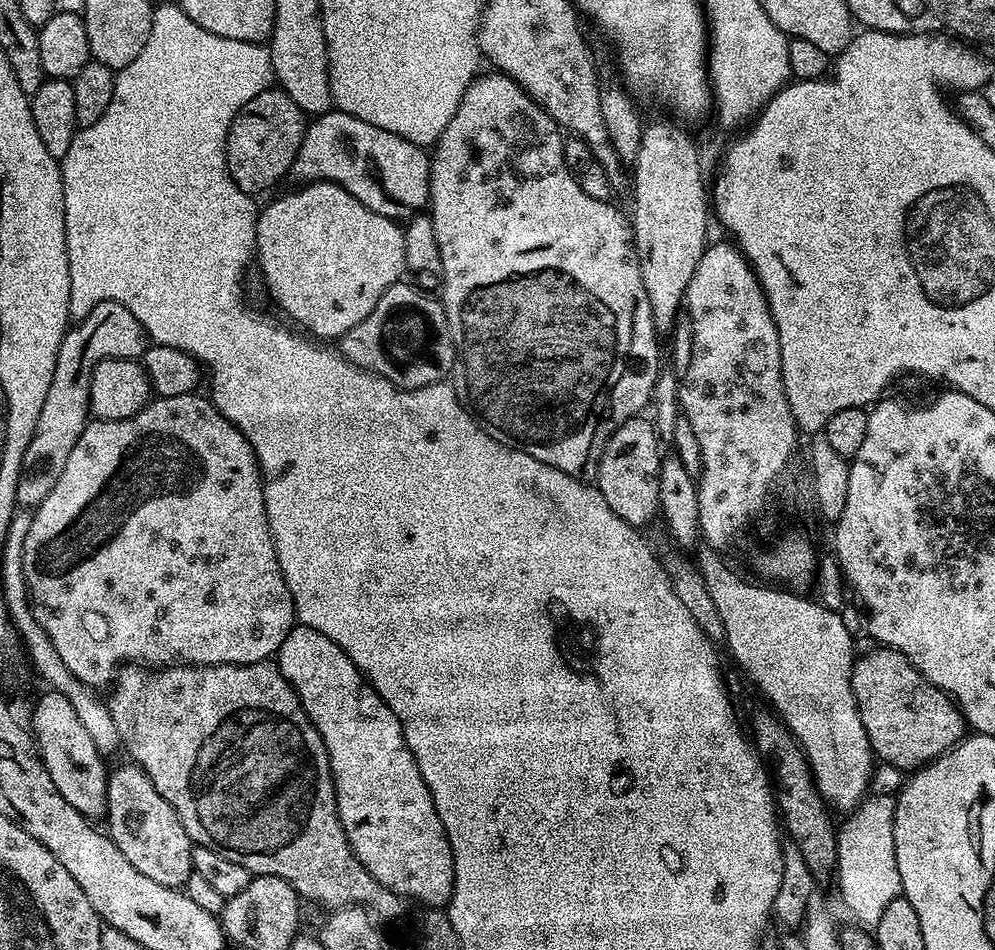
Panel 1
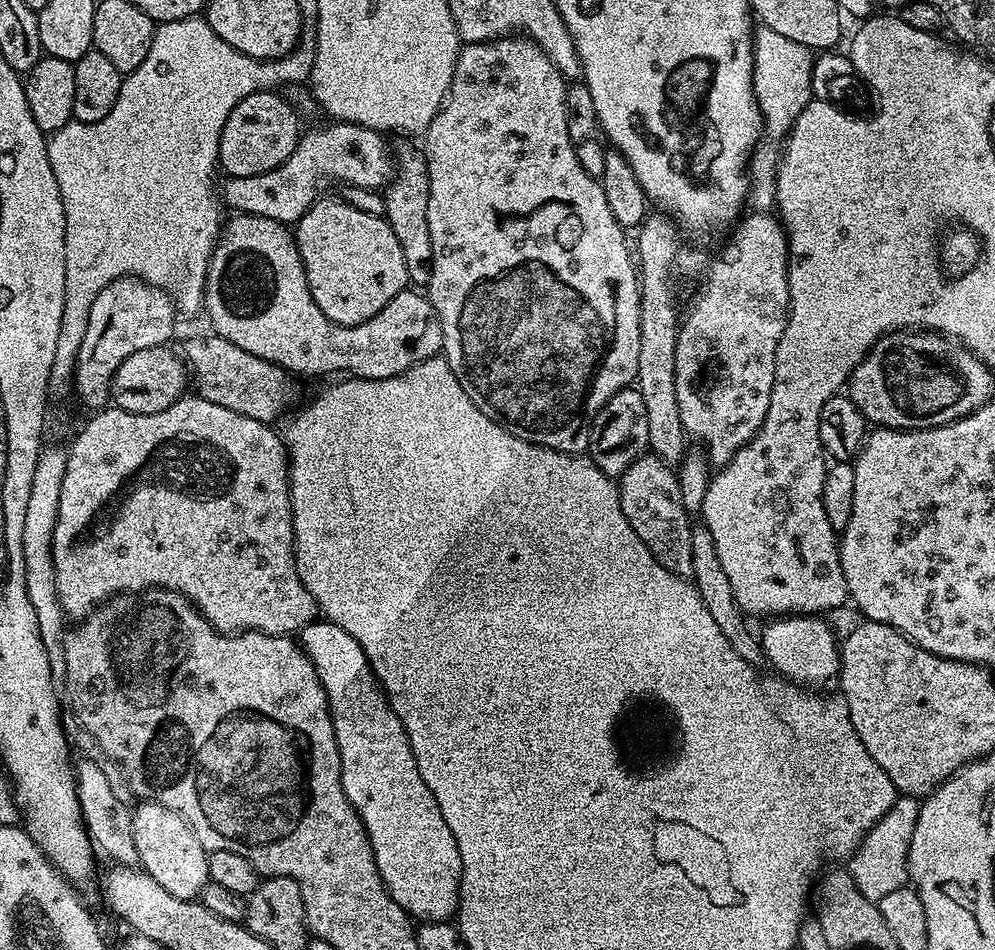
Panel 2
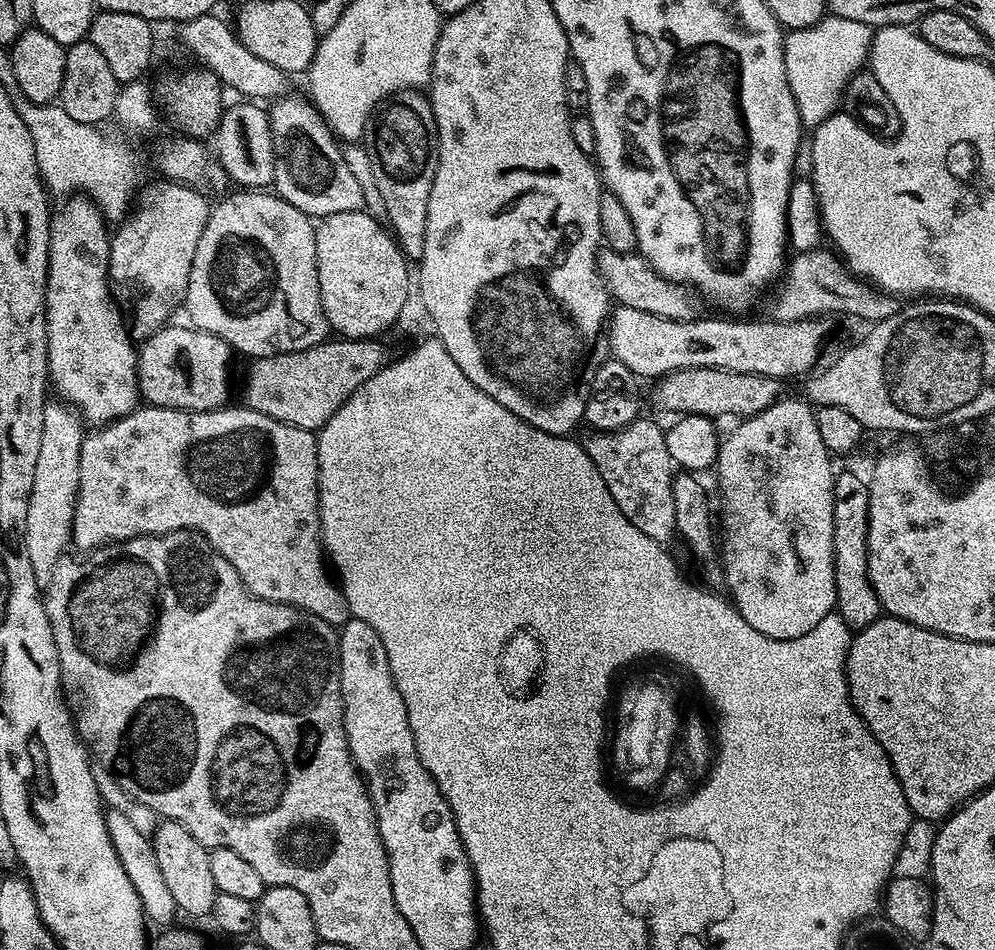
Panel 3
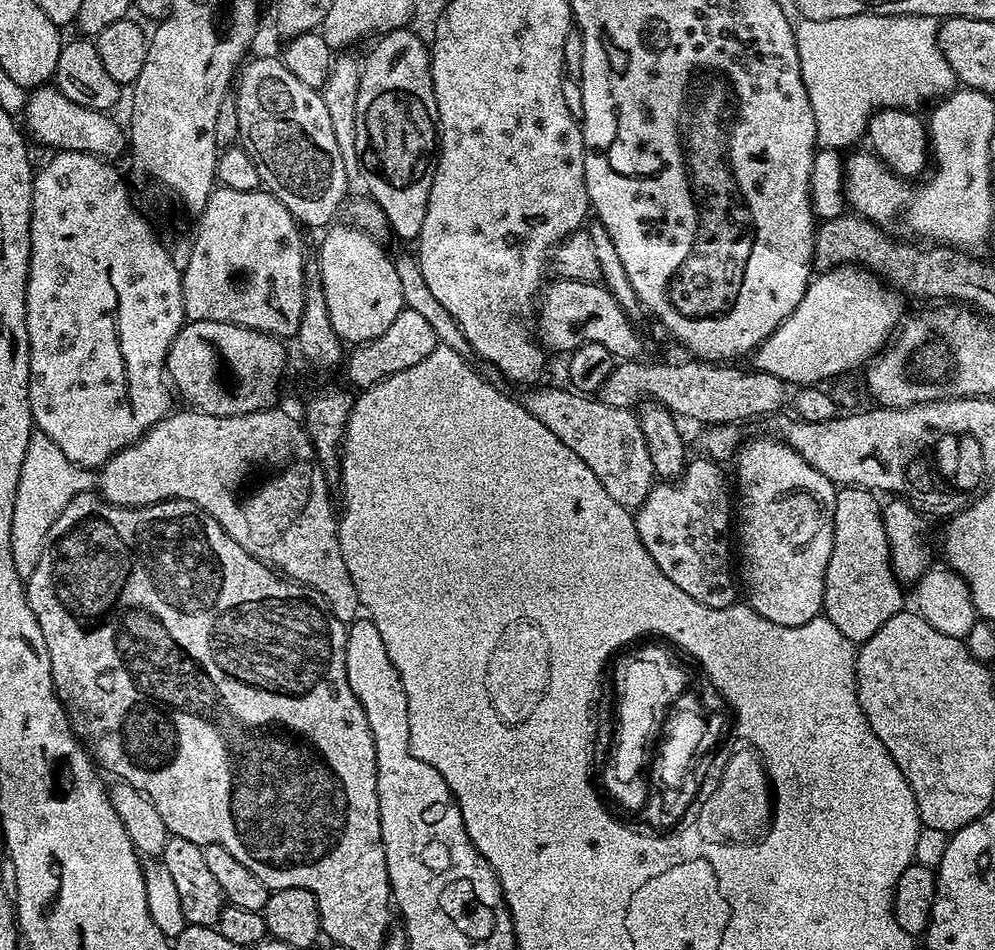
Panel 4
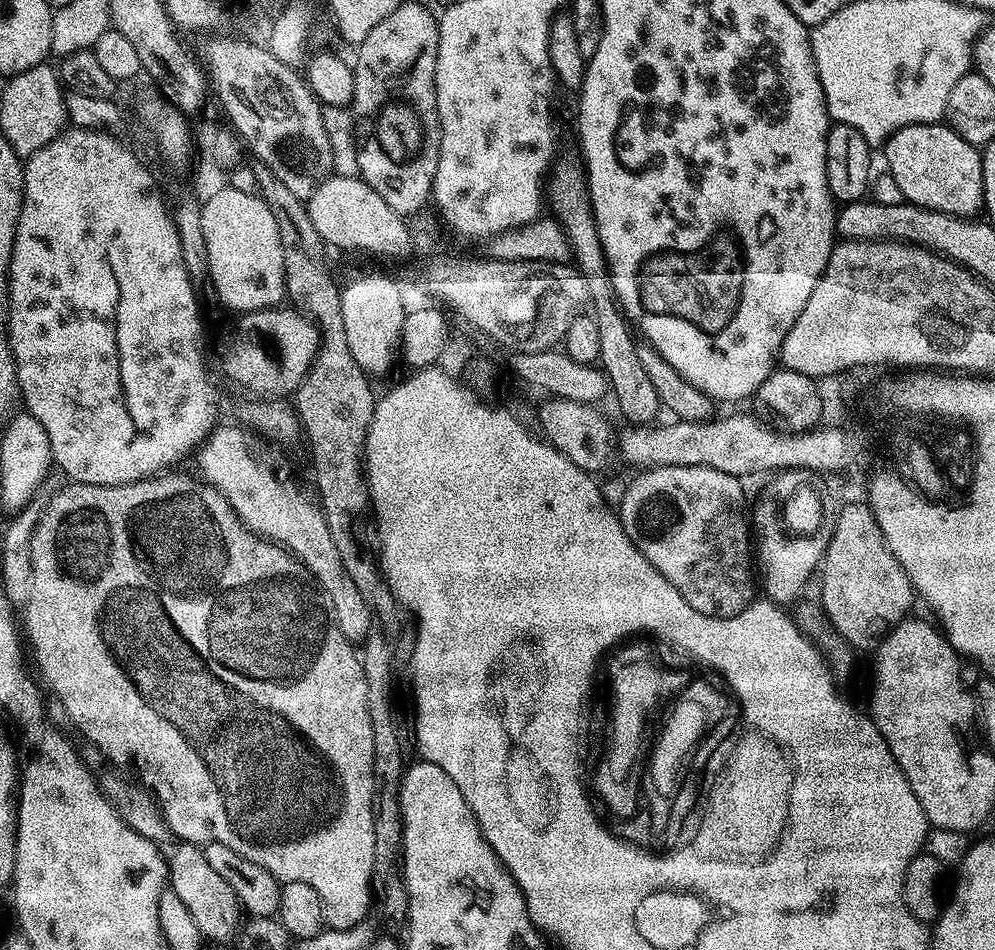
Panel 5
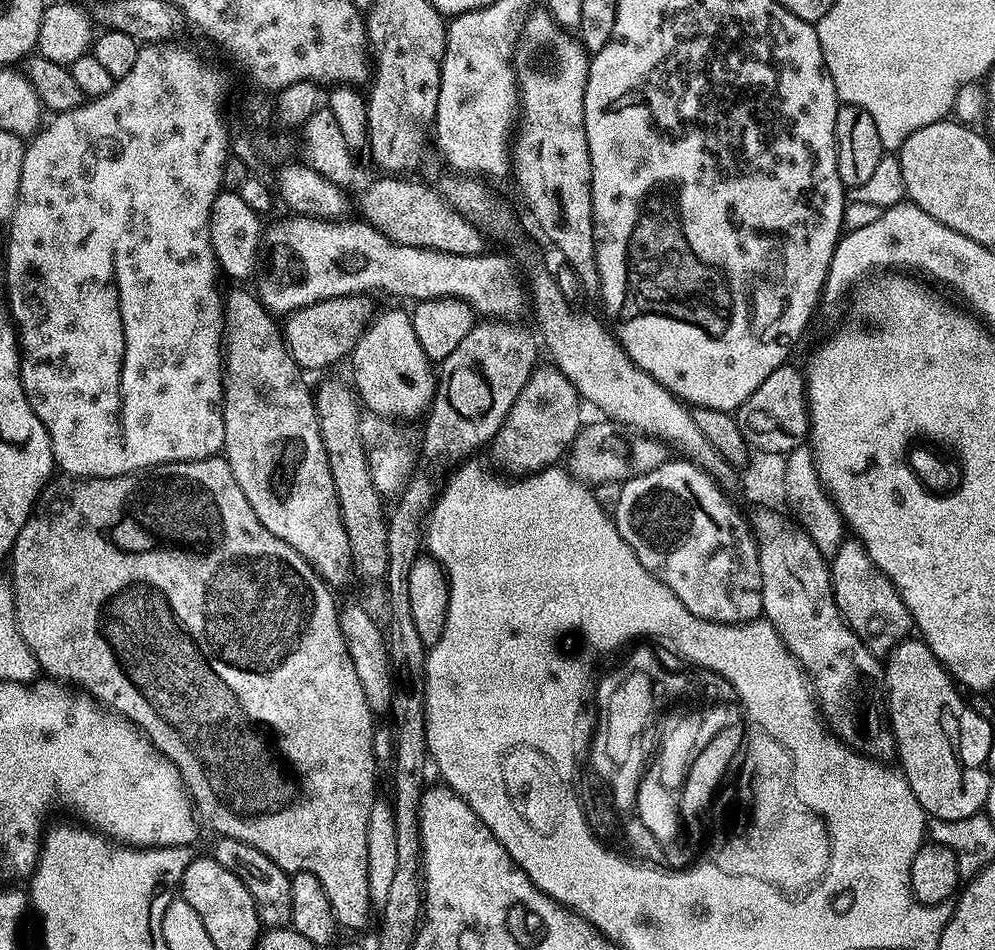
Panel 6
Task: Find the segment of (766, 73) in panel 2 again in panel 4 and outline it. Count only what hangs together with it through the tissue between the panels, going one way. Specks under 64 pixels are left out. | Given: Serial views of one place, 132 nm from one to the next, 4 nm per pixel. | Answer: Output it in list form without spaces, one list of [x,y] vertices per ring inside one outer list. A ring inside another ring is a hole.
[[[865,14],[862,16],[851,16],[850,18],[830,18],[829,20],[805,20],[801,19],[795,25],[796,30],[796,45],[798,46],[798,62],[800,63],[800,69],[802,70],[802,82],[806,86],[806,94],[810,98],[810,110],[814,110],[814,126],[816,127],[816,143],[820,148],[825,148],[828,144],[833,144],[837,150],[845,150],[844,148],[851,149],[853,146],[851,144],[856,144],[862,137],[867,133],[868,130],[868,120],[874,115],[874,113],[879,112],[881,108],[906,108],[909,110],[919,109],[919,104],[924,104],[927,100],[932,100],[931,102],[939,101],[941,98],[948,95],[949,92],[953,91],[957,87],[958,81],[954,70],[950,66],[950,62],[946,62],[946,58],[942,54],[942,50],[938,44],[938,30],[940,29],[940,24],[938,23],[937,17],[934,16],[878,16],[875,14]]]

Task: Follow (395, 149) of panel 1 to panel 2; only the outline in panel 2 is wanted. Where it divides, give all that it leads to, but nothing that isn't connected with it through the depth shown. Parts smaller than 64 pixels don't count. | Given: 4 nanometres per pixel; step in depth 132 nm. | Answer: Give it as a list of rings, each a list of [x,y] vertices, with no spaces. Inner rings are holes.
[[[327,122],[328,124],[324,124],[321,128],[312,128],[303,133],[301,135],[300,141],[296,144],[296,149],[294,150],[294,154],[290,154],[290,158],[286,162],[282,162],[282,166],[278,166],[274,170],[266,170],[266,174],[254,174],[253,176],[228,176],[225,179],[225,184],[223,188],[222,184],[222,200],[225,205],[236,214],[243,214],[246,216],[261,216],[262,218],[270,218],[274,222],[278,222],[279,224],[286,224],[289,226],[295,225],[297,220],[300,220],[304,216],[304,211],[310,207],[311,204],[316,203],[318,199],[318,193],[316,191],[319,190],[320,187],[323,186],[327,180],[337,180],[338,183],[342,184],[341,186],[349,186],[352,185],[354,187],[367,188],[371,190],[380,190],[385,187],[391,181],[394,175],[394,156],[390,151],[390,144],[388,148],[388,144],[383,135],[381,133],[376,132],[373,128],[367,128],[366,126],[358,126],[357,124],[345,124],[343,122]]]

